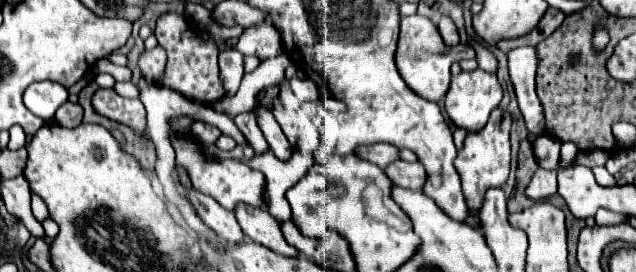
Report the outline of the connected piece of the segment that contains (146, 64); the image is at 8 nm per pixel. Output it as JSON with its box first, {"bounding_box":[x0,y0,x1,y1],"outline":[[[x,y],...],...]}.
{"bounding_box":[139,47,165,83],"outline":[[[155,47],[151,51],[143,51],[139,55],[139,69],[143,73],[143,79],[149,83],[157,83],[157,79],[161,77],[161,71],[165,67],[165,49],[163,47]]]}

